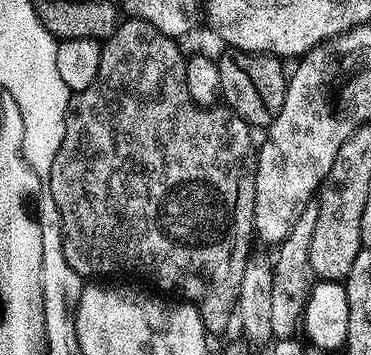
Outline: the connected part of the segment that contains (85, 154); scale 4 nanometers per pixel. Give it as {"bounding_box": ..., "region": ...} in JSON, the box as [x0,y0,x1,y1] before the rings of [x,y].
{"bounding_box":[48,18,258,336],"region":[[[123,18],[119,27],[110,39],[102,43],[102,56],[100,57],[100,69],[96,69],[96,81],[92,81],[92,85],[88,85],[88,89],[77,92],[70,100],[70,108],[66,114],[66,124],[64,125],[64,141],[60,141],[60,149],[56,149],[56,157],[52,161],[52,173],[48,180],[50,186],[50,199],[54,202],[54,207],[58,210],[58,219],[62,222],[62,231],[60,230],[60,238],[62,240],[62,248],[64,249],[64,257],[68,261],[68,265],[72,265],[72,269],[78,275],[82,276],[86,281],[106,281],[109,275],[135,275],[138,279],[143,279],[146,283],[151,283],[159,292],[171,291],[171,296],[177,297],[179,300],[190,303],[197,309],[202,318],[202,323],[206,327],[207,332],[211,336],[222,335],[226,331],[226,326],[232,323],[232,316],[235,314],[238,305],[238,294],[240,293],[240,285],[244,281],[244,273],[248,270],[246,258],[250,255],[250,239],[255,238],[254,234],[254,198],[256,197],[256,165],[258,164],[258,152],[256,150],[256,139],[252,134],[250,124],[245,123],[236,112],[225,105],[215,105],[213,107],[201,107],[196,105],[196,101],[192,101],[192,93],[188,93],[188,81],[184,81],[184,69],[186,68],[187,56],[182,55],[182,51],[178,48],[179,40],[173,35],[165,35],[160,33],[160,29],[156,29],[156,25],[152,25],[143,19]]]}

